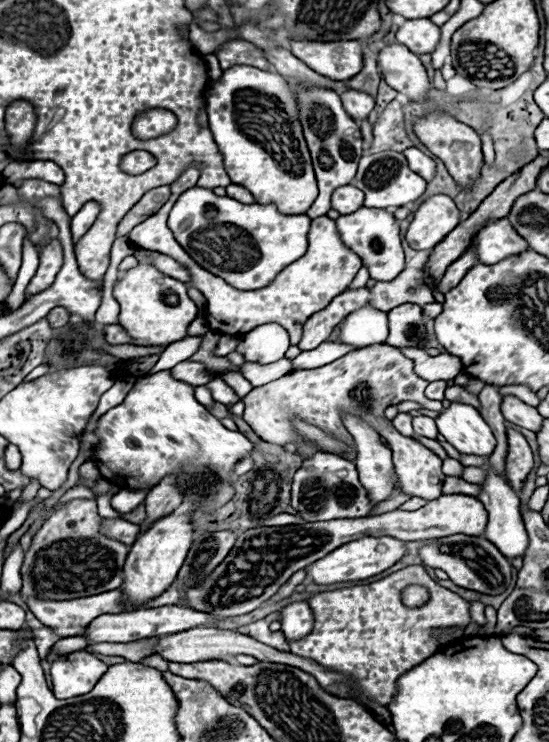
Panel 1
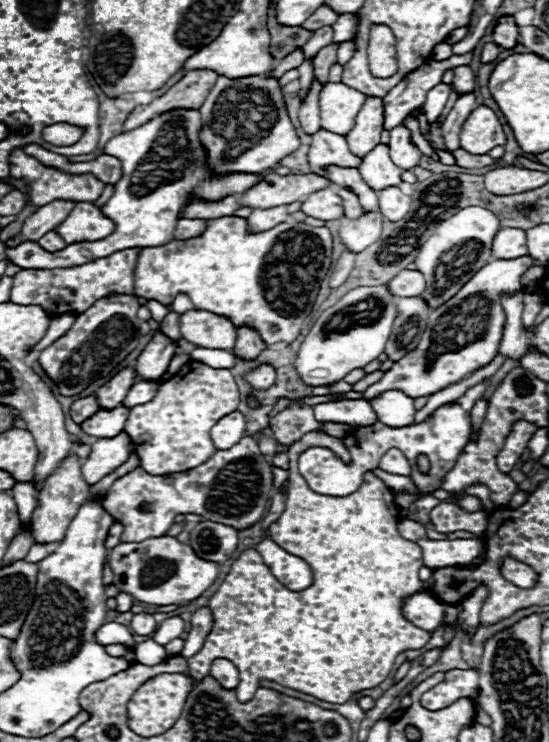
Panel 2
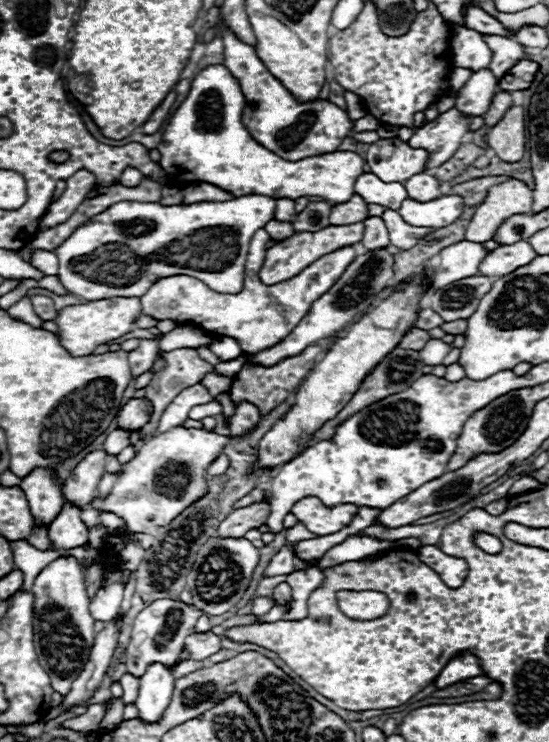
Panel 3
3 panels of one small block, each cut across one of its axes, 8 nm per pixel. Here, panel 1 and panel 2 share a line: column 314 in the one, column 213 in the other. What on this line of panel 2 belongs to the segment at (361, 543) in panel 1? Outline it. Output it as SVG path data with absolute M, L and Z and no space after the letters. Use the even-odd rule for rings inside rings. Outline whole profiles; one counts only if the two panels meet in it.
M160 536L138 544L118 544L110 550L110 568L114 572L114 584L118 590L128 592L138 602L154 606L180 606L196 600L214 584L220 572L218 562L200 560L190 544L182 544L174 536Z

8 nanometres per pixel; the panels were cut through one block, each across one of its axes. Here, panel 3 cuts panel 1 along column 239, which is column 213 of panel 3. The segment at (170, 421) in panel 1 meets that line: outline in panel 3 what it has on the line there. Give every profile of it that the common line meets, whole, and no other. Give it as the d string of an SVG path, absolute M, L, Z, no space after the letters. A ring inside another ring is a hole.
M176 426L168 432L160 432L124 466L124 474L116 480L110 496L106 500L94 500L92 504L100 510L118 514L134 532L166 526L208 492L206 468L222 454L222 448L228 442L228 436L198 428Z

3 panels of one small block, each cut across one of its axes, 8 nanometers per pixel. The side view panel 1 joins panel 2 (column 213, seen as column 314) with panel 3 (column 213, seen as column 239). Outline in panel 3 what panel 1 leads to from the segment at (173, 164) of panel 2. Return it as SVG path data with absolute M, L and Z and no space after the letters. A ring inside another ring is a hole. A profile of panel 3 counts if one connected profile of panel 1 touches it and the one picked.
M214 64L214 66L204 68L194 78L188 98L174 112L158 144L158 152L162 154L162 160L158 164L164 168L170 184L174 184L174 180L176 184L210 182L210 184L218 184L218 188L226 188L234 196L258 194L258 196L292 198L292 200L300 196L320 196L332 204L344 204L354 196L354 182L364 172L364 164L366 164L362 156L358 156L356 152L336 150L332 154L310 156L298 162L282 160L280 156L276 156L274 152L266 148L260 148L260 144L252 140L246 126L242 124L242 112L244 112L244 94L238 86L238 80L230 74L230 70L224 64Z

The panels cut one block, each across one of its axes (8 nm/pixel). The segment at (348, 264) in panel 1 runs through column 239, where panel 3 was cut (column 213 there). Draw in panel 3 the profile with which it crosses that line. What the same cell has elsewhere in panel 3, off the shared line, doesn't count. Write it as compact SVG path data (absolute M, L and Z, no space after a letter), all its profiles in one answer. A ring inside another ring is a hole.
M264 228L254 234L250 242L250 252L246 258L244 286L238 294L220 294L216 290L210 290L204 282L192 276L168 276L152 284L150 290L140 298L144 314L156 320L174 320L178 324L190 322L216 336L230 336L240 342L242 352L256 354L280 344L308 314L312 302L318 300L324 292L328 292L334 286L334 282L342 276L342 272L350 266L350 262L359 252L366 252L361 244L338 248L338 252L330 252L318 258L314 264L310 264L310 268L304 268L298 276L282 284L274 284L274 286L254 284L254 278L258 276L258 270L266 256L264 248L268 240L270 236Z

